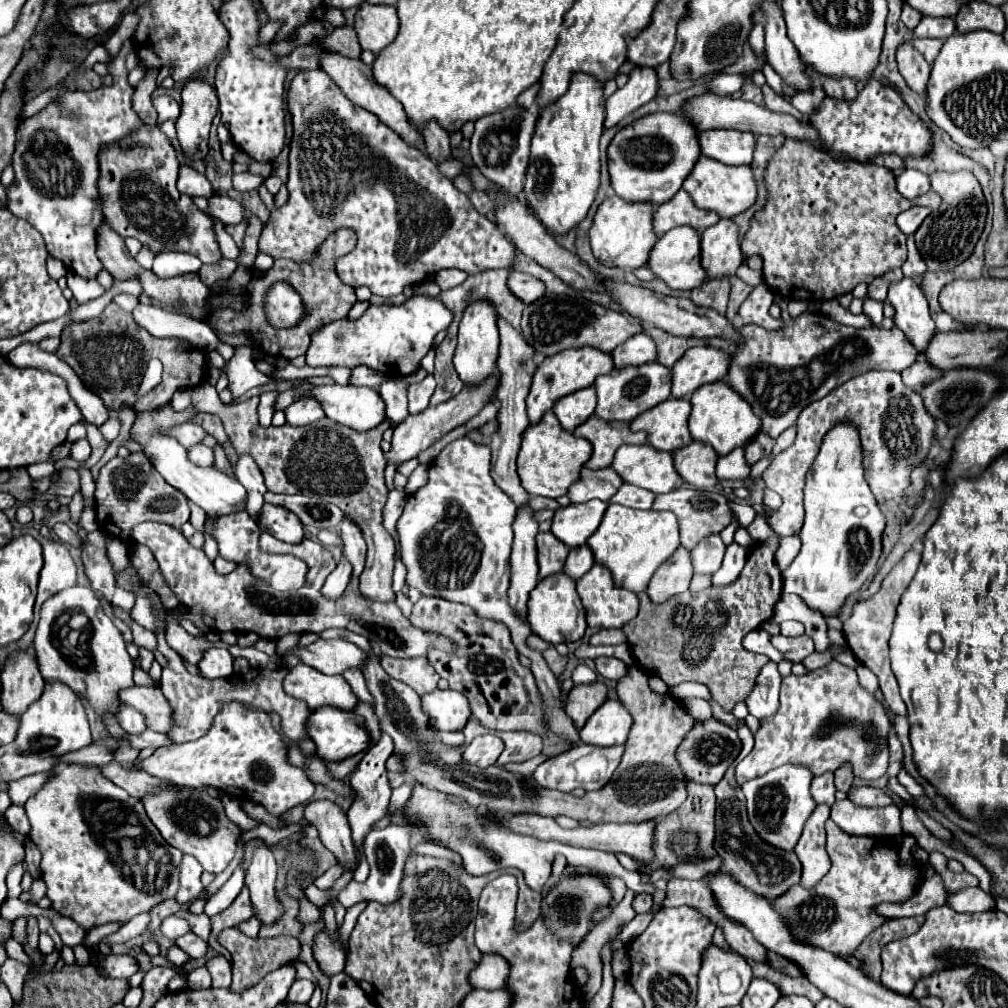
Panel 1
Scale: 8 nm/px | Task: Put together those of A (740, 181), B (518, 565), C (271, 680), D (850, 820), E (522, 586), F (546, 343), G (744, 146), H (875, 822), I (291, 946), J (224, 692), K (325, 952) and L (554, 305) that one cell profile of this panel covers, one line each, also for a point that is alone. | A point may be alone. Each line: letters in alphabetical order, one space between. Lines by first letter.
A
B E
C J
D H
F L
G
I
K

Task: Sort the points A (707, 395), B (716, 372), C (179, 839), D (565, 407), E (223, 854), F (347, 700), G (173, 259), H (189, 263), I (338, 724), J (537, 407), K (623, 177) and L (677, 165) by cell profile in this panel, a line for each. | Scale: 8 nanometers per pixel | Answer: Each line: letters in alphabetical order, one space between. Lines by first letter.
A
B
C E
D
F
G H
I
J
K L

